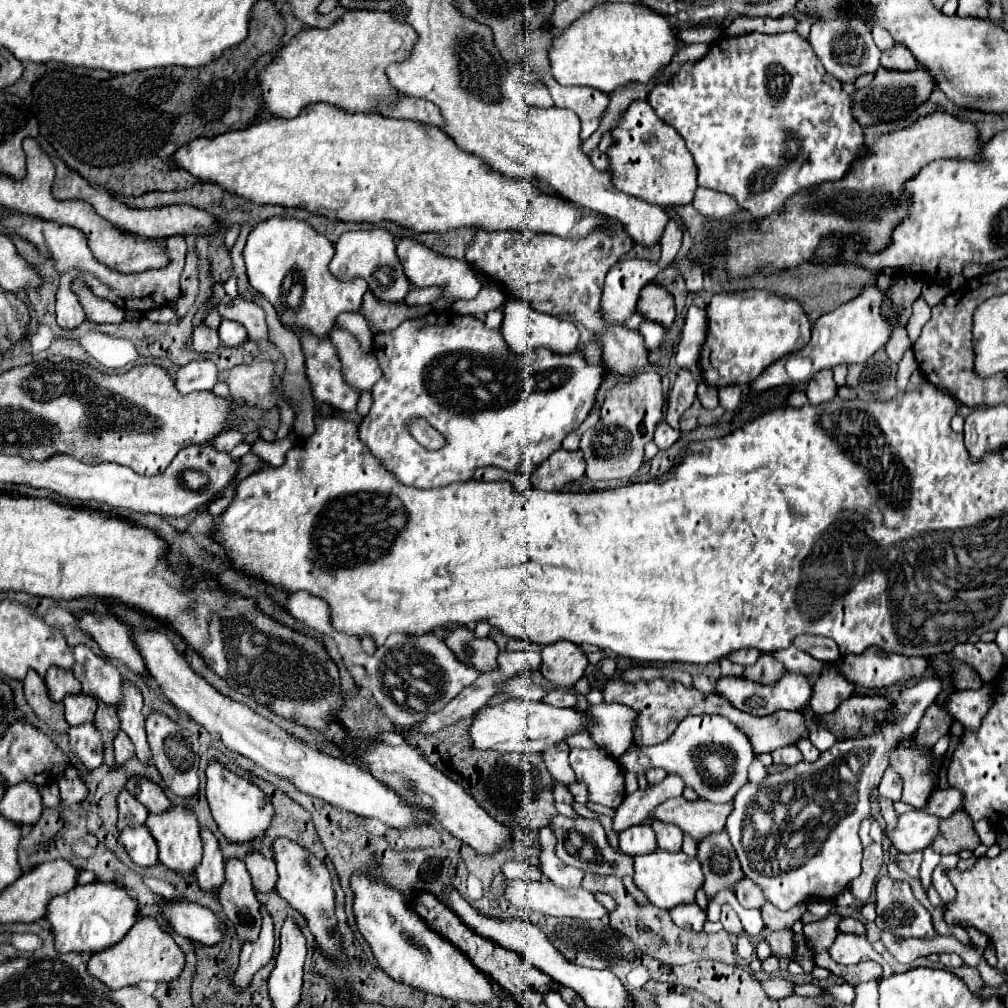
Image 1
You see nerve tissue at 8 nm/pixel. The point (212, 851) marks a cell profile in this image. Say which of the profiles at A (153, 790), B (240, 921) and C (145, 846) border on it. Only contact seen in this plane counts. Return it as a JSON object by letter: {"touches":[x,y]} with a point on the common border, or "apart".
{"A":"apart","B":{"touches":[224,876]},"C":"apart"}

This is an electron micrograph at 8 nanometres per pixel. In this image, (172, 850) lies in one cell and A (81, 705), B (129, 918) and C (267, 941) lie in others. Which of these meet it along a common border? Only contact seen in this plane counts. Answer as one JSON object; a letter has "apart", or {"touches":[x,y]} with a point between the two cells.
{"A":"apart","B":"apart","C":"apart"}

